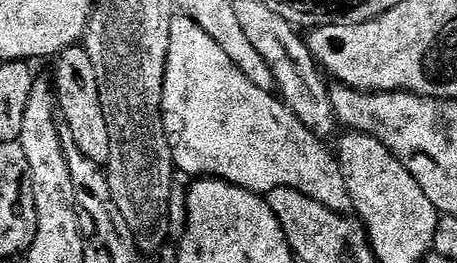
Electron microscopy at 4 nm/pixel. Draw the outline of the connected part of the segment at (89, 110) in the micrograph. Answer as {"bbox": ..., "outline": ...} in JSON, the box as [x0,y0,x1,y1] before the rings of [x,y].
{"bbox":[55,46,112,165],"outline":[[[81,46],[71,47],[63,51],[58,62],[55,91],[60,113],[64,118],[66,127],[67,124],[69,126],[70,134],[68,132],[68,135],[81,152],[85,153],[85,156],[99,165],[106,165],[112,154],[112,136],[109,135],[108,121],[105,120],[104,106],[101,104],[96,65],[93,64],[87,50]]]}

